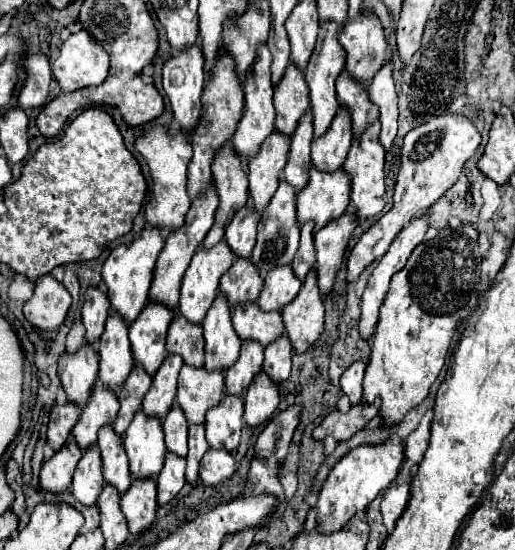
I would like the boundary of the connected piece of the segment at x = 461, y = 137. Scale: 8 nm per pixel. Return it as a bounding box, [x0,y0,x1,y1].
[348,112,480,282]

